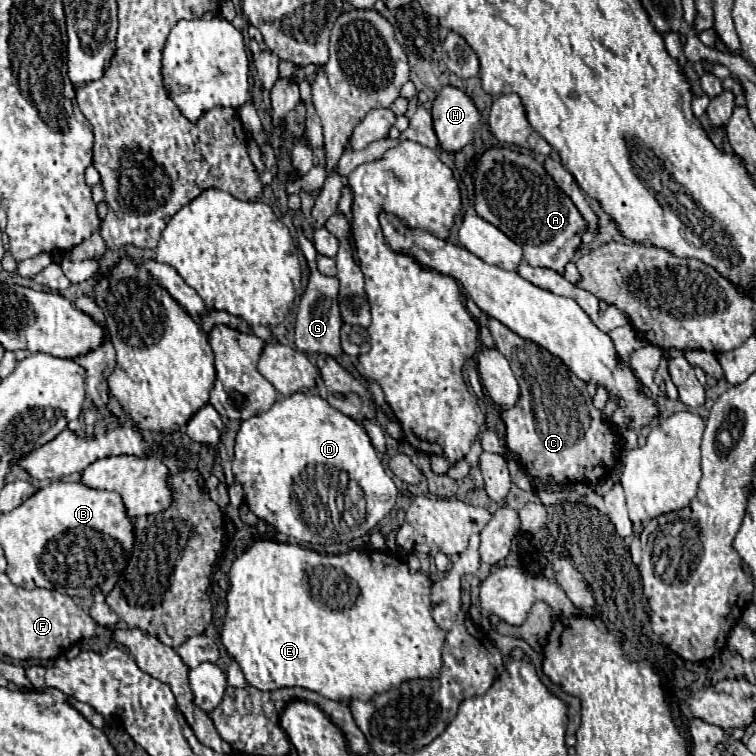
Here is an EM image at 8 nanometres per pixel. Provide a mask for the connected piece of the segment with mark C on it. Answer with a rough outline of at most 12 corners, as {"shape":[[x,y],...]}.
{"shape":[[490,318],[522,390],[502,412],[534,478],[596,484],[620,438],[560,358]]}

